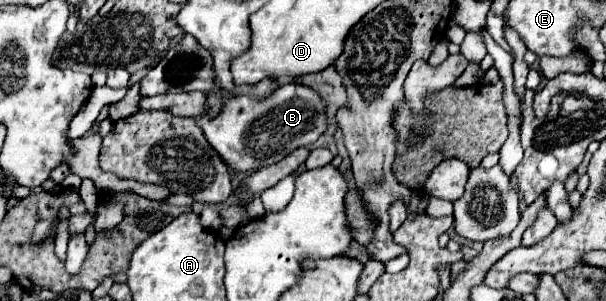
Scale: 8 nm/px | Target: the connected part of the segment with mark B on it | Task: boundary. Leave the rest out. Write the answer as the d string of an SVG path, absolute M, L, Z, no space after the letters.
M294 82L282 84L266 100L250 100L248 96L226 96L216 116L210 116L210 112L206 110L196 118L196 122L204 130L206 140L226 160L226 164L232 170L240 172L258 170L274 164L276 160L282 160L290 150L314 142L320 134L324 134L328 126L320 96L312 88Z

